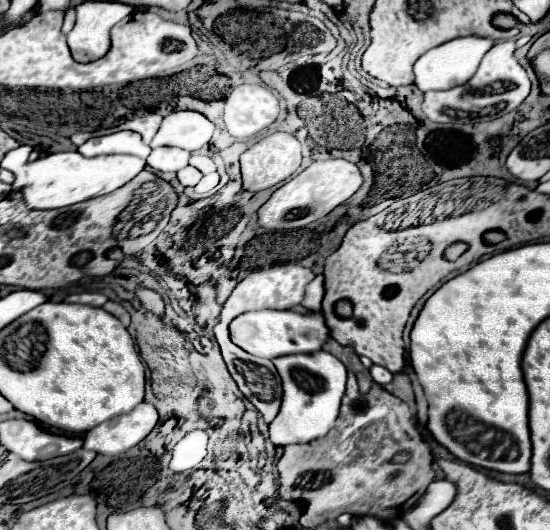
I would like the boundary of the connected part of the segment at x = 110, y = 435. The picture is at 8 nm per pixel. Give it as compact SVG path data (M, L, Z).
M140 403L134 411L114 417L94 427L84 437L81 449L92 449L100 455L120 455L138 445L156 427L158 411L150 403Z

